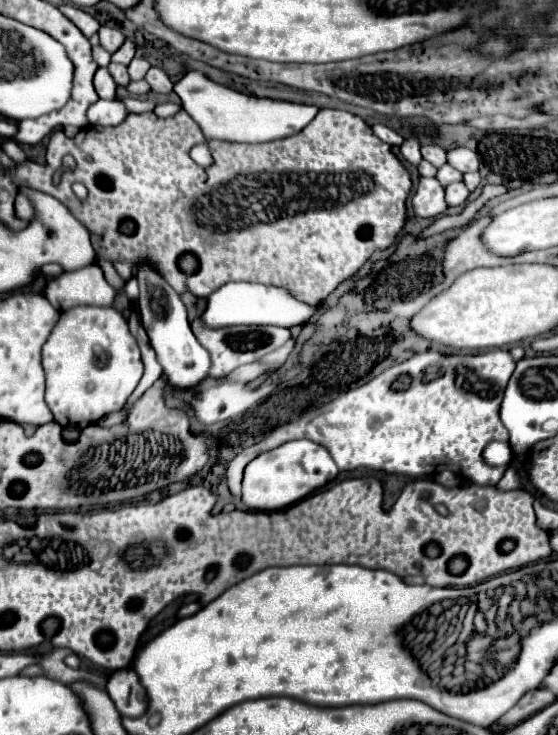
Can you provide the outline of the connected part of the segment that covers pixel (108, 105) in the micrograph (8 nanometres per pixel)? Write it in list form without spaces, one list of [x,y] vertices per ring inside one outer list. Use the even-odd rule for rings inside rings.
[[[98,100],[88,108],[88,122],[92,126],[116,126],[126,118],[126,108],[118,100]]]

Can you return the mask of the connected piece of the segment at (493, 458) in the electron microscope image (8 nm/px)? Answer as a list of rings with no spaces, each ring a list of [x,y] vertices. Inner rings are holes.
[[[490,442],[484,448],[482,456],[486,458],[486,464],[490,464],[490,466],[502,466],[502,464],[510,462],[512,448],[510,448],[508,442]]]

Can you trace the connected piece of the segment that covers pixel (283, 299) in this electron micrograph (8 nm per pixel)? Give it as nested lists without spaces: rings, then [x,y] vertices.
[[[230,282],[218,288],[208,298],[208,308],[202,314],[202,320],[210,328],[224,328],[224,326],[238,326],[238,324],[270,324],[270,326],[296,326],[304,324],[312,314],[316,314],[316,306],[308,306],[304,302],[294,300],[286,290],[264,286],[264,284],[250,284],[250,282]]]

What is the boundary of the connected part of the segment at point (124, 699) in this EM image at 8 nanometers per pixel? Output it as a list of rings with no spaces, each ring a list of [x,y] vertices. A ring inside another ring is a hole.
[[[132,668],[114,672],[108,678],[106,692],[122,716],[138,718],[146,712],[146,690],[142,688],[138,674]]]

